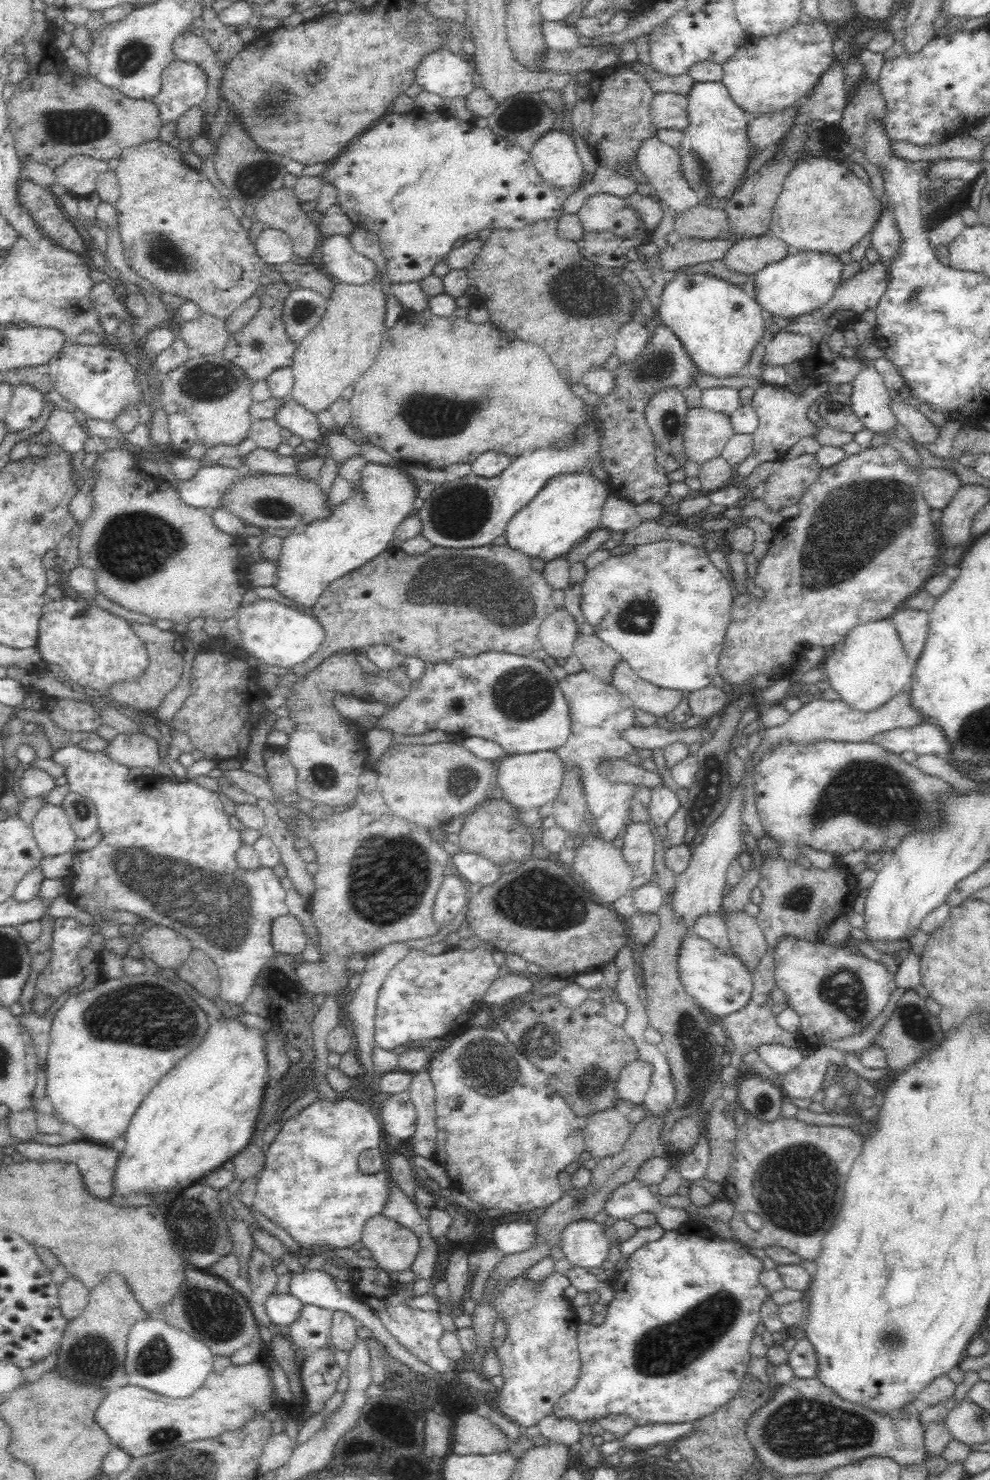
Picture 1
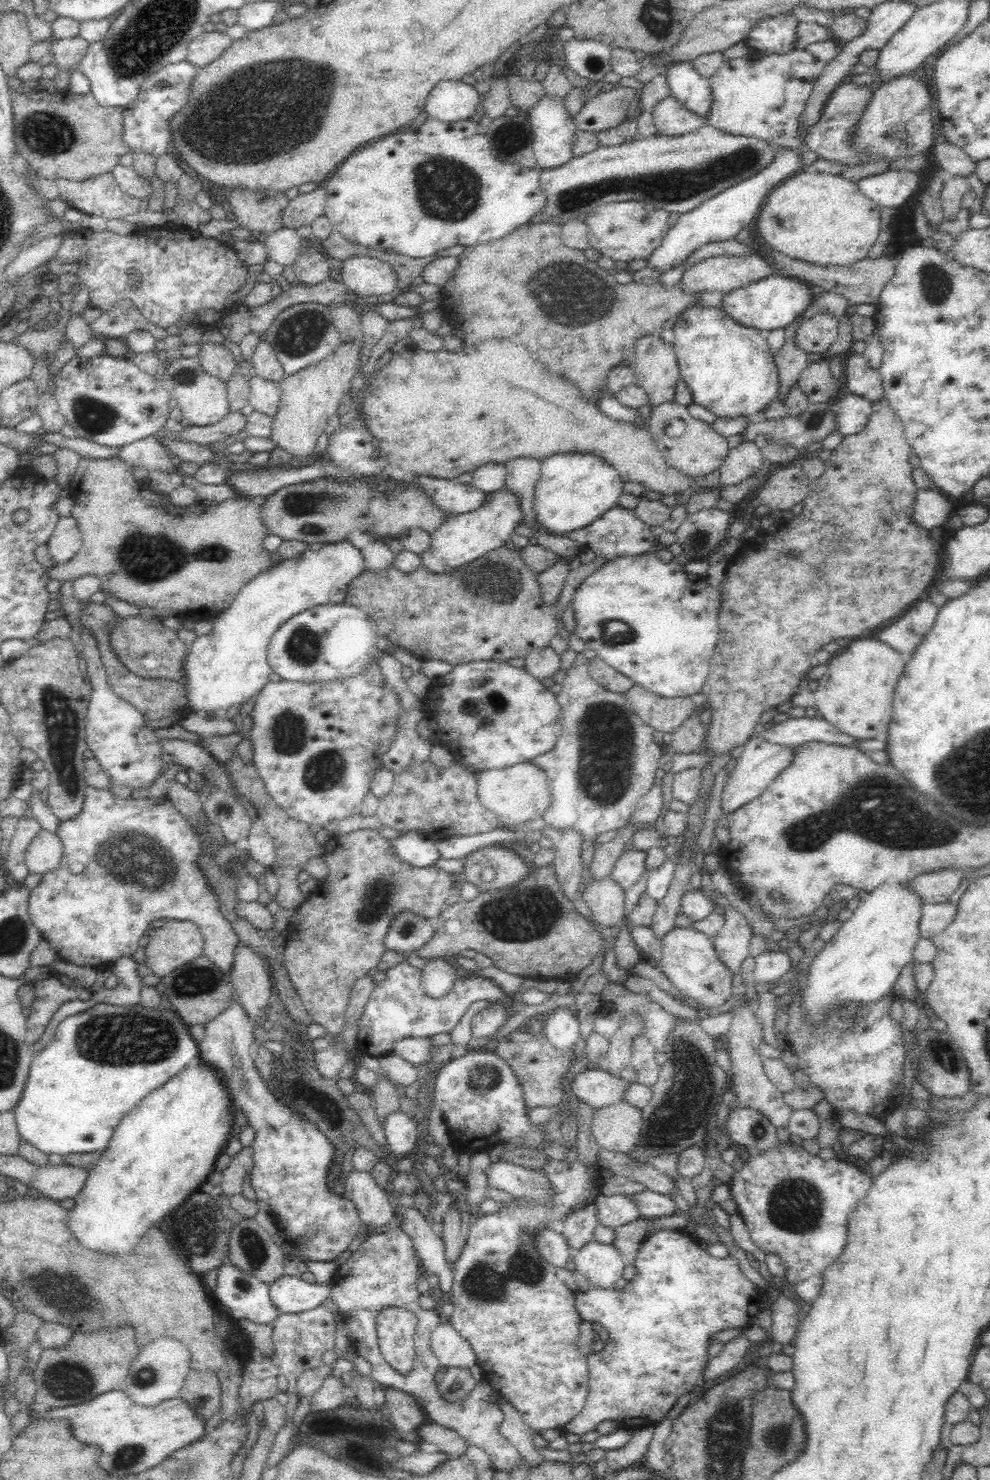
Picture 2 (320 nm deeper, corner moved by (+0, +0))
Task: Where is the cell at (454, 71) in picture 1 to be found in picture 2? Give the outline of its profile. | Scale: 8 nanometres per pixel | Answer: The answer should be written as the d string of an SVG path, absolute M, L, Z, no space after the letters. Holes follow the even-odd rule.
M444 80L442 84L434 86L427 96L424 110L444 123L468 120L476 112L478 106L478 91L462 81L450 82Z

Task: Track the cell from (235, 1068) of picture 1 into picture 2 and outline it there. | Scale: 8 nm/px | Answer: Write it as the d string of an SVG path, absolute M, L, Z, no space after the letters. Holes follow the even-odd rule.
M202 1062L194 1066L194 1068L186 1067L182 1072L179 1072L176 1076L168 1080L166 1084L157 1088L154 1092L151 1092L149 1096L146 1096L136 1108L132 1108L132 1110L122 1118L118 1127L114 1129L114 1135L107 1147L101 1152L100 1160L89 1170L89 1176L82 1190L72 1198L74 1204L72 1208L68 1210L66 1227L68 1227L68 1231L74 1236L74 1239L87 1250L90 1248L90 1250L98 1250L98 1252L104 1252L104 1254L126 1254L126 1252L130 1252L130 1250L138 1244L138 1240L150 1230L150 1224L160 1222L166 1214L170 1214L170 1212L176 1210L182 1202L192 1193L200 1190L201 1185L206 1183L206 1178L208 1178L214 1170L214 1164L217 1160L216 1157L225 1149L231 1136L233 1122L232 1108L234 1108L234 1105L228 1094L228 1090L226 1090L226 1085L222 1083L222 1077L220 1077L212 1067Z

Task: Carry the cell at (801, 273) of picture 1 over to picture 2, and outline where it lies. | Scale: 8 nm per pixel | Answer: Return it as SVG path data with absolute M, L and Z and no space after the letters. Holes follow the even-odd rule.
M775 273L760 281L726 293L720 309L738 325L761 330L776 330L788 326L807 309L815 293L813 285L794 277Z

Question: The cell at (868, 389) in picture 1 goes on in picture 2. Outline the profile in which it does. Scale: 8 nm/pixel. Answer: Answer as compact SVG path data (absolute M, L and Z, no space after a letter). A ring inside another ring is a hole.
M843 392L835 403L835 421L841 437L856 434L870 421L872 401L863 396Z

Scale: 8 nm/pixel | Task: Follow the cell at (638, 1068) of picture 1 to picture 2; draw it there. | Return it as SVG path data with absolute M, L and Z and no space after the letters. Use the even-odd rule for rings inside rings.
M586 1068L574 1076L570 1087L579 1101L596 1110L624 1100L626 1084L624 1079L612 1077L603 1069Z

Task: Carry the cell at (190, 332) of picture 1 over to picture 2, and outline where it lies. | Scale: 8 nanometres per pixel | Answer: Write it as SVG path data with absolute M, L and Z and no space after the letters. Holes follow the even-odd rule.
M201 344L198 357L204 371L220 379L224 384L227 384L235 373L234 357L223 344Z

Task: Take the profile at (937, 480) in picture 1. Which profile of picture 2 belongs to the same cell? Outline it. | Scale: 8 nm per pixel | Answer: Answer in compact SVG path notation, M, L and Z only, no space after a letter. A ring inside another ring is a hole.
M933 487L928 490L919 490L914 500L914 510L912 510L910 521L922 529L931 531L947 522L953 510L953 502L938 489Z

